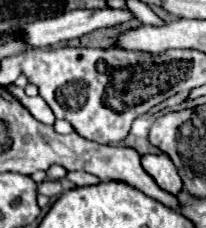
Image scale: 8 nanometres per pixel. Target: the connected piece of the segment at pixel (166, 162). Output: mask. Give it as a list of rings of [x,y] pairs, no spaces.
[[[142,155],[142,167],[144,171],[160,185],[160,189],[176,195],[182,189],[182,181],[178,177],[178,171],[174,169],[172,161],[166,155]]]

